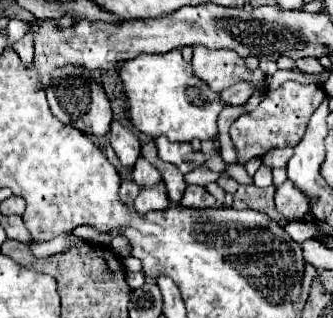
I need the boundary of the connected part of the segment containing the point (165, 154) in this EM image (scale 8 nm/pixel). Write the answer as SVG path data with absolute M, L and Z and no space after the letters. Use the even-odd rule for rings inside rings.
M155 137L155 147L157 147L157 153L163 161L169 161L173 165L179 167L181 173L189 173L193 171L195 167L203 165L205 157L203 153L193 153L191 145L189 143L171 143L167 137Z

